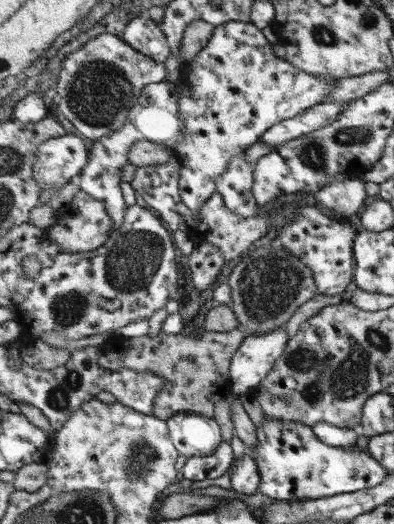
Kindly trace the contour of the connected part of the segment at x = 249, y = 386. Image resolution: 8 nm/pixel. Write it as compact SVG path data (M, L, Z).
M285 325L262 336L248 336L232 360L231 390L239 395L257 389L275 369L290 339Z

